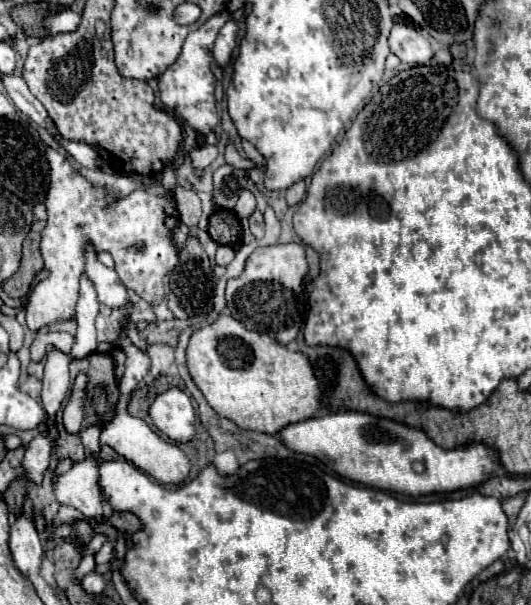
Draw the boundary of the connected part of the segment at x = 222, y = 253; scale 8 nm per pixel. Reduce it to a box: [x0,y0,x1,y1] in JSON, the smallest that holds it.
[215,245,233,265]

